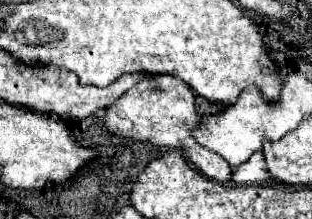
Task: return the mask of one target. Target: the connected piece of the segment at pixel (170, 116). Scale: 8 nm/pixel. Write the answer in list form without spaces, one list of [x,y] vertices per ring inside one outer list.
[[[154,74],[152,82],[140,82],[128,90],[128,94],[120,96],[116,104],[112,104],[102,118],[102,128],[114,136],[130,138],[134,142],[150,142],[154,146],[176,148],[186,154],[186,158],[208,178],[216,182],[228,182],[232,174],[232,166],[220,158],[218,154],[202,148],[192,136],[190,130],[198,124],[200,114],[194,110],[194,94],[184,84],[184,80],[172,74]]]

